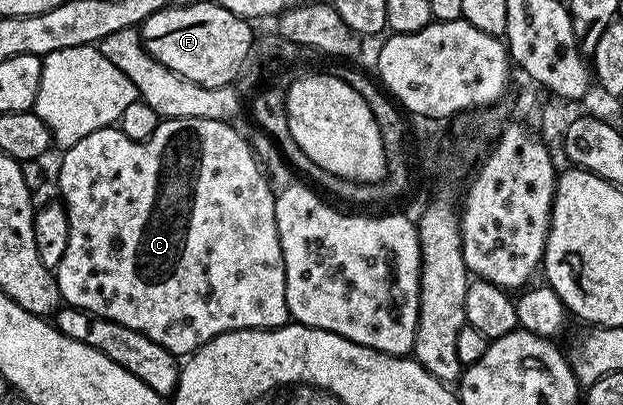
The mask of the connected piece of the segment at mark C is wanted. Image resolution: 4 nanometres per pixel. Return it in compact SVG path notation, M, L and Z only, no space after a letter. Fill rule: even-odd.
M163 119L148 139L133 141L125 137L118 126L112 125L89 133L89 137L62 152L58 198L67 208L69 245L65 245L65 257L61 257L54 272L60 300L66 306L85 311L88 315L117 321L117 325L125 325L125 329L133 329L149 337L149 341L157 341L157 345L169 349L169 353L176 357L190 357L209 341L230 331L272 331L274 327L287 326L291 314L285 301L285 261L277 233L276 192L271 191L272 184L260 160L259 163L255 160L250 145L233 128L231 123L208 119Z

